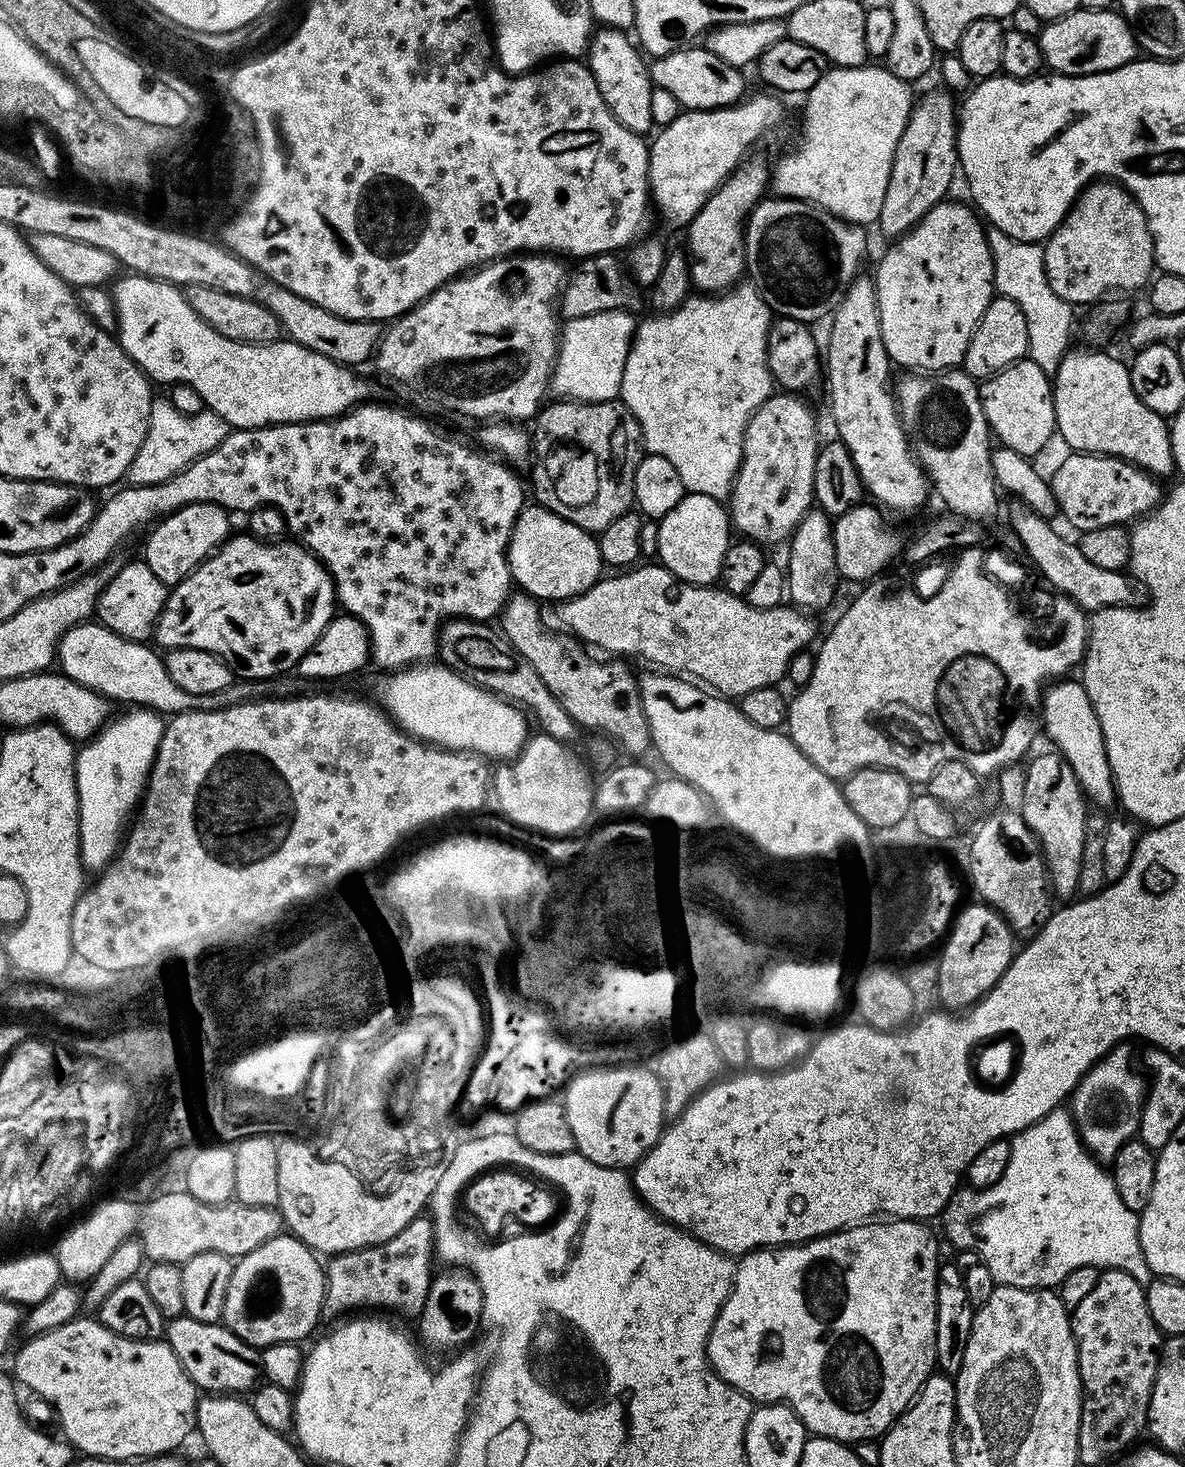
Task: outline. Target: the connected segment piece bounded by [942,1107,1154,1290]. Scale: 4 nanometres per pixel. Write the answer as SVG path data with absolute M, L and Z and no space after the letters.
M1063 1107L1056 1108L1050 1114L1043 1116L1038 1122L1034 1122L1030 1126L1026 1126L1026 1130L1016 1133L1011 1137L1012 1153L1010 1154L1010 1162L1006 1166L1006 1174L1002 1174L1002 1178L998 1178L998 1182L994 1182L994 1186L989 1188L970 1188L961 1187L945 1206L942 1213L942 1221L944 1220L944 1232L948 1235L948 1240L953 1244L956 1250L971 1250L982 1258L982 1262L986 1262L986 1266L990 1266L990 1274L996 1280L997 1285L1005 1288L1047 1288L1055 1289L1066 1278L1066 1274L1070 1274L1074 1270L1078 1270L1082 1266L1090 1266L1091 1268L1099 1268L1107 1270L1122 1270L1126 1274L1130 1274L1130 1278L1134 1278L1142 1285L1148 1285L1154 1278L1150 1266L1144 1257L1142 1250L1142 1242L1140 1241L1140 1218L1137 1213L1123 1204L1122 1198L1118 1198L1118 1190L1112 1181L1111 1171L1101 1164L1080 1140L1080 1135L1076 1129L1076 1123L1072 1121L1071 1111L1065 1110Z

